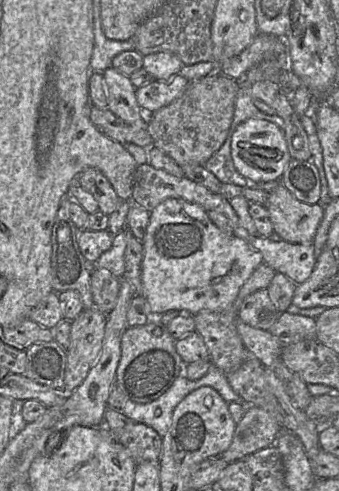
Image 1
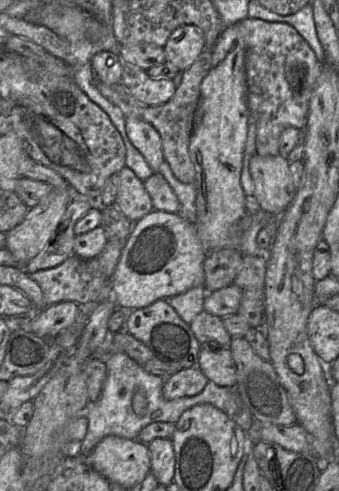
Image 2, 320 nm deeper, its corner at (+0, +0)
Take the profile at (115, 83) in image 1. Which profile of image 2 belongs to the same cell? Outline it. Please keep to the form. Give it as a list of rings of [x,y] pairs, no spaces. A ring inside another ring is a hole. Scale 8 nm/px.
[[[126,117],[126,133],[133,146],[142,154],[149,167],[159,172],[164,161],[161,138],[148,122],[136,117]]]

